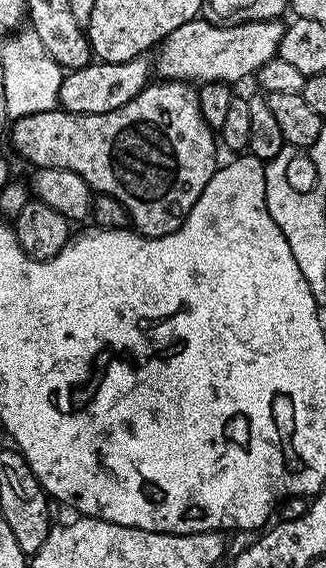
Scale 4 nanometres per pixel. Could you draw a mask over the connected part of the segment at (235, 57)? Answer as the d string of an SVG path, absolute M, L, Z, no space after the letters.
M196 18L185 22L185 26L177 26L164 38L161 47L158 49L159 57L156 55L153 60L153 72L160 81L182 80L184 82L198 82L200 85L221 82L222 84L238 85L238 80L246 76L254 77L260 68L265 67L269 61L276 59L279 51L279 43L283 37L285 27L282 19L254 20L244 24L233 26L217 26L210 24L208 20Z

